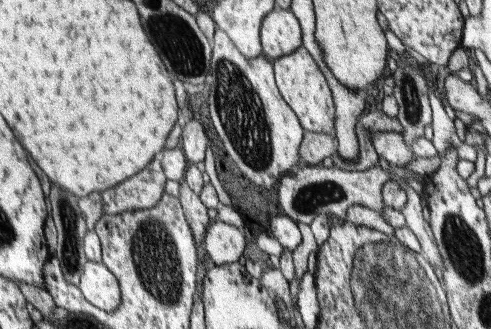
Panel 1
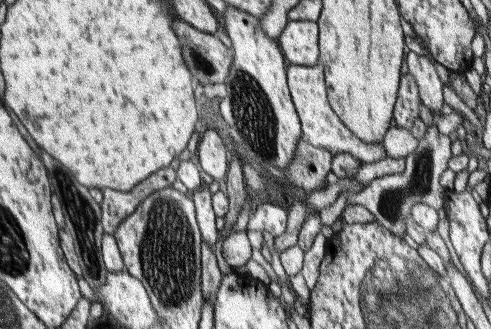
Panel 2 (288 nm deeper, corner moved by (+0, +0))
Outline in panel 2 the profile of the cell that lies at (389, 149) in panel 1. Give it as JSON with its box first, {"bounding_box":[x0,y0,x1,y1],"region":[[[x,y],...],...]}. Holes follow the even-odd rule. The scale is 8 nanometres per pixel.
{"bounding_box":[287,64,387,162],"region":[[[289,64],[287,66],[287,84],[291,86],[291,100],[295,102],[299,120],[303,120],[303,136],[311,146],[317,148],[325,148],[331,154],[351,154],[357,160],[365,162],[377,162],[381,158],[387,156],[387,150],[383,148],[383,144],[379,140],[375,142],[365,142],[361,138],[357,138],[345,124],[343,120],[335,114],[335,110],[331,108],[329,100],[327,100],[327,86],[325,86],[325,72],[323,72],[323,64],[315,64],[315,66],[299,66],[299,64]]]}

